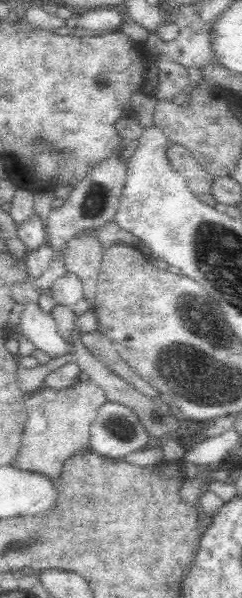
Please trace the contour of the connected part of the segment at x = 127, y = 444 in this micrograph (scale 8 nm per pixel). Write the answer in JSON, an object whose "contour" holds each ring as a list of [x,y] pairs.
{"contour":[[[105,401],[97,409],[90,424],[88,448],[97,454],[109,458],[121,458],[133,451],[141,451],[152,445],[152,438],[147,432],[138,414],[119,402]]]}

